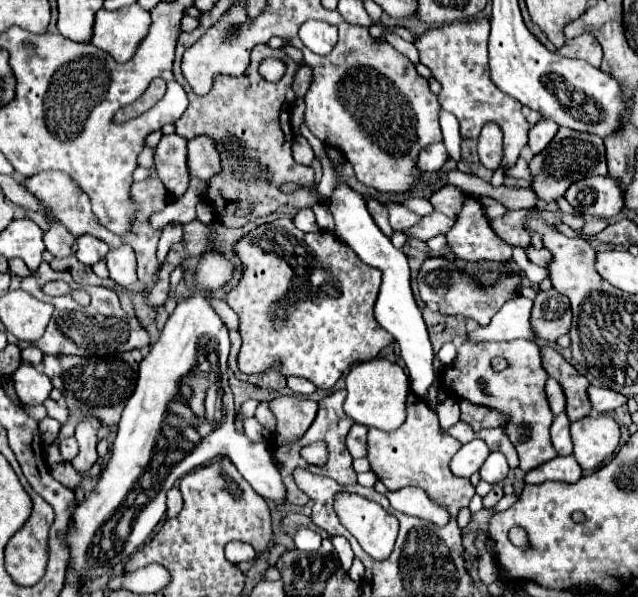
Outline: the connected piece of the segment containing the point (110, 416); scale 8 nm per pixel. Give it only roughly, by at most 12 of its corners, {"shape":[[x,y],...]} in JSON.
{"shape":[[143,354],[45,356],[73,432],[85,418],[119,422]]}

